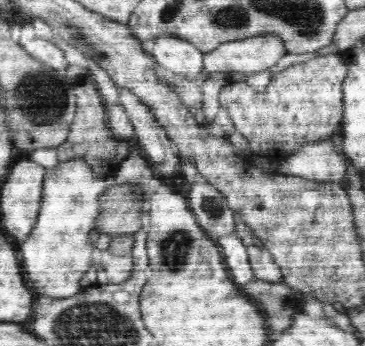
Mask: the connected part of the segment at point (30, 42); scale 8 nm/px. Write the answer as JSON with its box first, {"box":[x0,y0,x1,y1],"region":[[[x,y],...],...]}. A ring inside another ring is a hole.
{"box":[20,25,67,69],"region":[[[25,25],[25,27],[21,28],[20,44],[29,55],[45,61],[53,69],[65,69],[67,67],[65,53],[57,45],[45,41],[41,37],[37,37],[35,35],[35,29],[31,25]]]}

